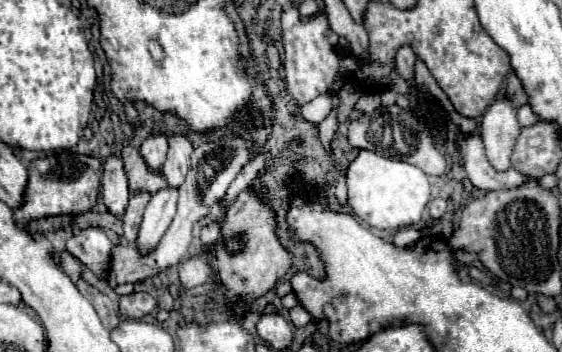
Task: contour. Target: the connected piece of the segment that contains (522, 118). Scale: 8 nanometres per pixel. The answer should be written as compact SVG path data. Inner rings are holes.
M526 103L526 105L522 107L522 111L518 111L518 121L520 121L520 127L528 127L528 125L534 125L538 119L540 119L540 117L538 117L538 115L532 111L530 103Z

